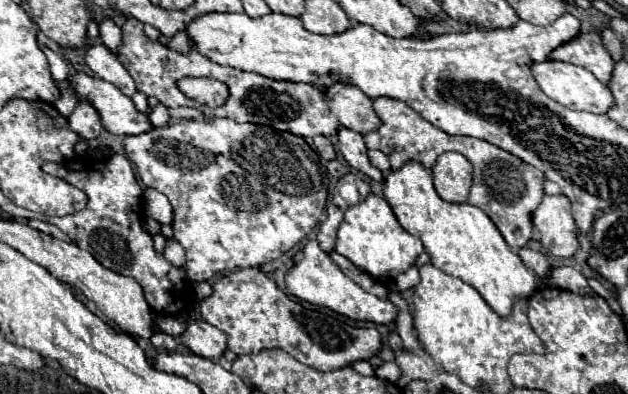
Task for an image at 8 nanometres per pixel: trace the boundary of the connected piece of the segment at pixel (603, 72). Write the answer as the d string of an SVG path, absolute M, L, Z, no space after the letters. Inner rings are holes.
M580 33L568 43L562 43L556 47L548 59L566 61L580 65L596 75L598 81L608 83L612 79L612 57L608 55L608 49L604 47L598 33Z

